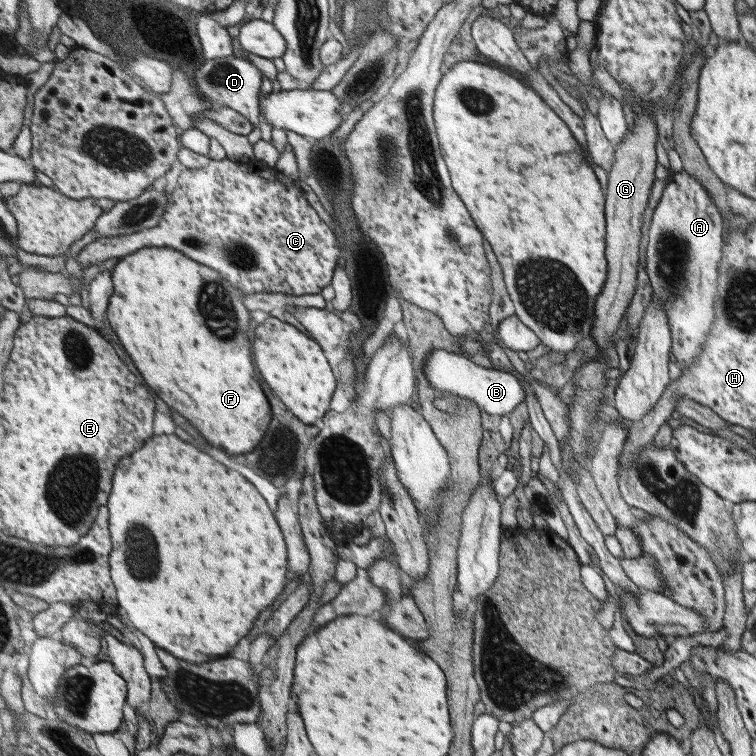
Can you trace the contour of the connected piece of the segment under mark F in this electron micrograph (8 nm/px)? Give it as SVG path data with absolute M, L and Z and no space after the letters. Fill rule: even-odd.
M143 248L143 252L125 256L116 264L117 268L114 266L112 271L115 294L109 304L109 322L133 356L147 384L173 410L189 418L213 446L229 448L229 454L251 452L267 428L269 406L251 366L251 312L243 302L245 293L224 280L217 270L187 258L173 248ZM230 328L237 328L233 338L229 338L232 335Z

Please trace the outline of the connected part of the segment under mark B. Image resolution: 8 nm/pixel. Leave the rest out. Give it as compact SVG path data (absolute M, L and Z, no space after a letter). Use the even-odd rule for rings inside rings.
M443 349L431 352L427 356L426 363L423 364L423 372L431 387L435 388L440 394L451 394L457 397L463 397L473 401L483 409L483 412L491 415L503 416L513 410L519 402L525 398L522 382L517 382L515 374L479 366L469 361L461 353L444 351Z

